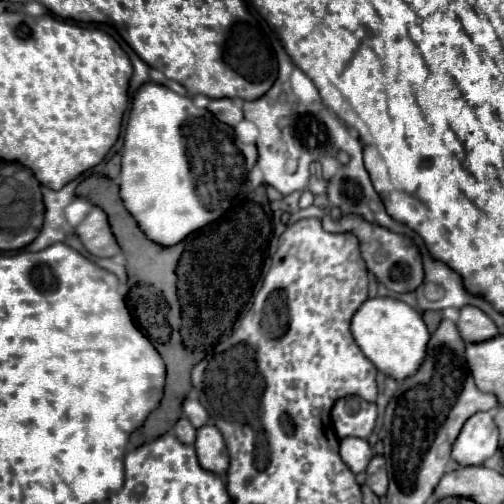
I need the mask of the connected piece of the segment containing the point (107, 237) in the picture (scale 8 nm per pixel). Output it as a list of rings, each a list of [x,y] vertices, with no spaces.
[[[93,208],[87,218],[75,228],[75,232],[79,234],[83,246],[93,254],[93,256],[101,256],[101,258],[109,258],[109,256],[115,256],[121,252],[113,232],[111,232],[111,226],[109,226],[109,220],[107,220],[107,214],[101,210],[101,208]]]

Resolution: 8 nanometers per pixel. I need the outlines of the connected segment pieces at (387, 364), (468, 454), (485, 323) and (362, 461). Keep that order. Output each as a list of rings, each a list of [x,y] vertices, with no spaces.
[[[367,298],[353,314],[351,332],[361,352],[377,366],[377,370],[395,380],[403,380],[417,372],[429,342],[429,330],[421,314],[395,298]]]
[[[477,412],[463,424],[451,458],[461,466],[477,466],[491,458],[497,448],[497,426],[491,412]]]
[[[475,306],[461,308],[461,318],[457,322],[457,330],[461,332],[461,338],[467,344],[479,344],[479,342],[491,340],[499,334],[493,320]]]
[[[343,438],[341,440],[341,460],[349,466],[353,474],[365,472],[369,460],[373,456],[371,446],[363,438]]]

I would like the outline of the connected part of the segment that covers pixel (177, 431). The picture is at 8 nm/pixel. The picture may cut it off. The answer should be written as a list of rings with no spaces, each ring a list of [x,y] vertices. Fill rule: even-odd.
[[[181,418],[175,426],[173,426],[173,434],[183,442],[183,444],[193,444],[195,442],[195,428],[189,424],[187,418]]]

